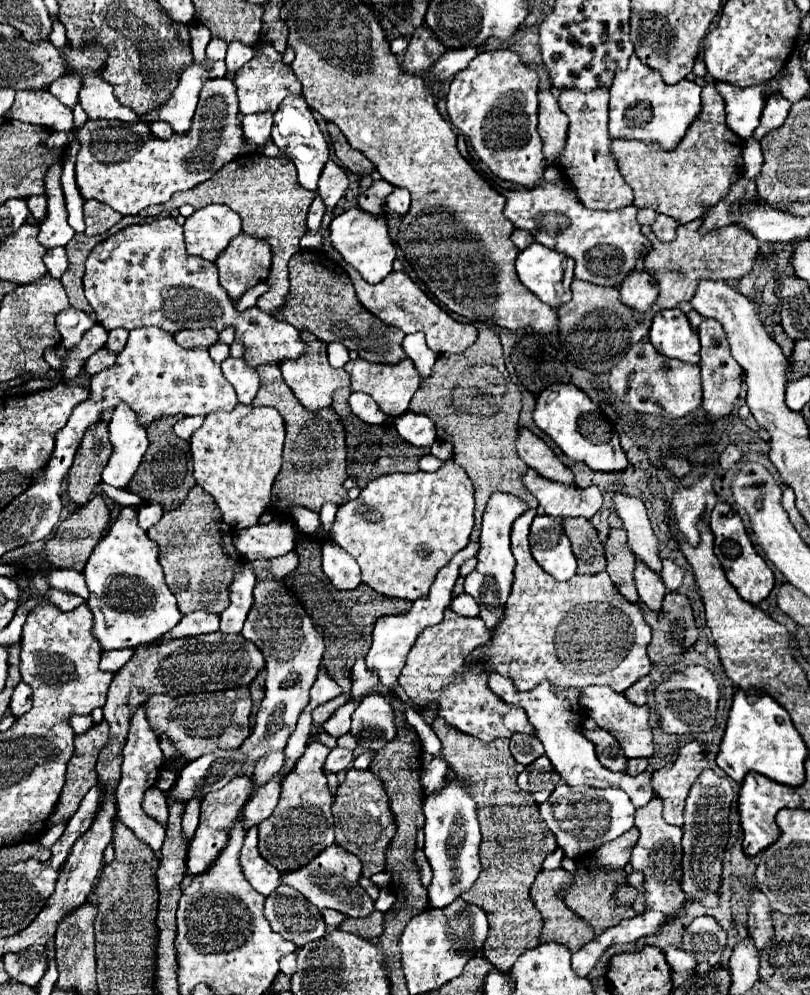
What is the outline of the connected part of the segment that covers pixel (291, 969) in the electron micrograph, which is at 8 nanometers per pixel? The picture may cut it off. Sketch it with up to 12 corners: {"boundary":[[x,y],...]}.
{"boundary":[[297,954],[281,960],[281,972],[293,976],[297,972]]}

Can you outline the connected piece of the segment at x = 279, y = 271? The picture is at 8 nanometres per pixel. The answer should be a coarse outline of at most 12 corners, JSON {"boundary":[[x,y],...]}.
{"boundary":[[249,152],[207,184],[139,214],[225,204],[245,234],[271,244],[275,316],[289,292],[287,262],[307,232],[317,192],[289,160]]}

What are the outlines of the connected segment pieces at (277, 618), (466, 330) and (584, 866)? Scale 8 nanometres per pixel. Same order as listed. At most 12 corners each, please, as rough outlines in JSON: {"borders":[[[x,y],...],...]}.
{"borders":[[[257,580],[243,636],[267,664],[243,742],[249,774],[283,750],[325,642],[281,580]],[[329,242],[359,302],[405,334],[423,332],[437,352],[461,354],[475,324],[441,310],[405,272],[369,284]],[[577,856],[565,904],[595,936],[637,916],[613,898],[625,870]]]}

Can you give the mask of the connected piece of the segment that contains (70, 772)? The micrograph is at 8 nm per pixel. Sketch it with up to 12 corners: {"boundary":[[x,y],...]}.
{"boundary":[[105,720],[75,736],[67,780],[45,830],[69,822],[99,782],[99,752],[109,740]]}

